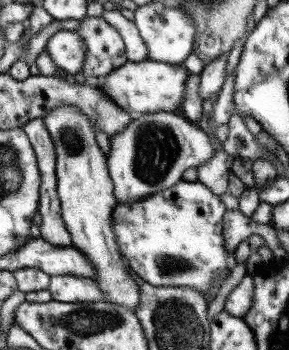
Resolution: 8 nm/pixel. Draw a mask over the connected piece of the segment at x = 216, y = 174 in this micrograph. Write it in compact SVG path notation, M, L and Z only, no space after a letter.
M209 133L205 134L209 137L215 152L210 160L206 160L204 164L196 167L197 181L206 185L214 195L221 196L227 192L229 169L233 158L223 151L222 143L214 139L214 136Z

